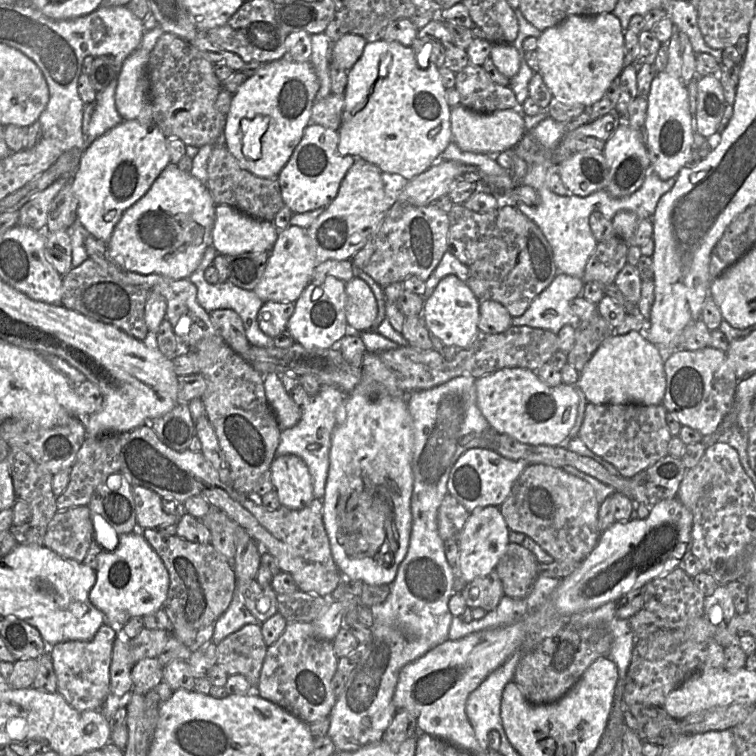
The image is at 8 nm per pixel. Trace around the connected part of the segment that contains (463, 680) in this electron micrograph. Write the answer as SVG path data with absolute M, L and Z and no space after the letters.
M517 622L474 632L458 640L447 639L401 669L393 694L395 707L397 710L406 709L416 717L419 732L446 740L466 751L483 752L465 712L467 697L492 671L500 667L517 650L522 649L526 638L525 623Z

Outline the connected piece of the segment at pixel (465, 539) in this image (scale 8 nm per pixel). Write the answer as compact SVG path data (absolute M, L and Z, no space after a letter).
M497 506L477 508L470 513L458 539L459 568L466 582L471 582L494 571L510 543L509 532L510 529Z

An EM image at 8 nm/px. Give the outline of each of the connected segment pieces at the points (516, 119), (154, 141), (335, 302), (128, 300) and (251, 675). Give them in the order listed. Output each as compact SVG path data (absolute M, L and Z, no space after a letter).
M464 106L451 108L452 141L463 151L496 156L506 149L513 148L527 133L524 115L519 109L506 109L494 113L474 112Z
M134 120L123 121L84 150L79 165L71 178L71 186L78 200L77 219L97 240L107 242L123 213L150 189L161 172L170 164L167 137L155 125L144 125Z
M327 277L321 284L309 283L294 303L294 312L287 323L287 331L295 343L306 349L331 349L347 333L346 283Z
M88 258L63 276L60 305L91 320L113 325L142 341L149 332L144 319L149 294L150 290L147 288L123 283Z
M247 624L216 646L217 663L227 674L243 675L256 688L268 648L261 633L261 624Z

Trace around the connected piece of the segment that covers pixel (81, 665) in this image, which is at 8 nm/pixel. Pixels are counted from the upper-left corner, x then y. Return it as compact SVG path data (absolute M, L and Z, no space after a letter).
M103 624L90 641L61 642L48 648L51 655L54 671L57 677L57 693L77 711L100 711L110 694L110 665L115 638L117 637L109 624Z

